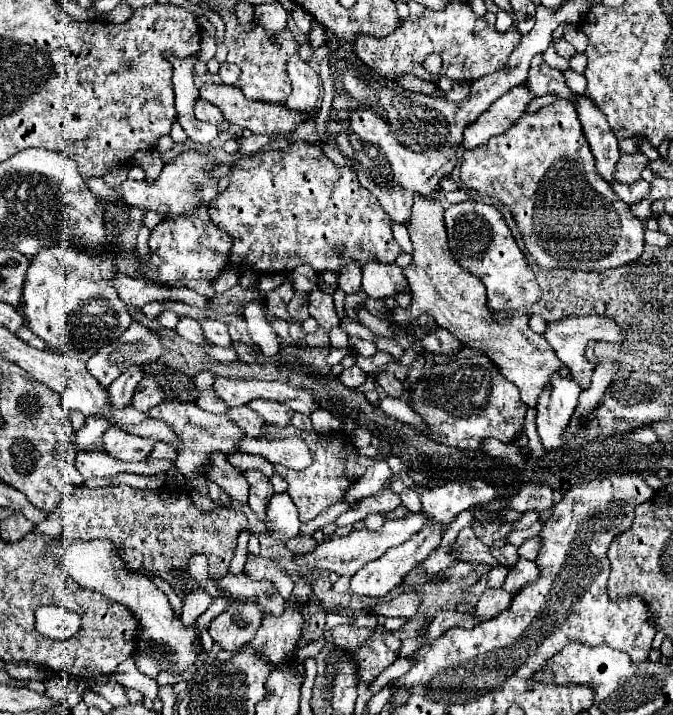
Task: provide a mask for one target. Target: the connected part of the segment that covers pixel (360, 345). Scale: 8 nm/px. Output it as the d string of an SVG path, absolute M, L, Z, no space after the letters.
M351 338L349 340L349 346L358 354L364 357L370 357L377 351L374 343L358 338Z

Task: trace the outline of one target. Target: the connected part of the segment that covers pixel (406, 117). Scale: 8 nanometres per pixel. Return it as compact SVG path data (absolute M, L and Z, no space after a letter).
M342 46L336 52L328 52L328 56L320 64L320 80L324 88L324 100L314 118L320 136L318 144L336 166L348 166L356 170L362 186L380 200L382 208L394 222L404 226L410 220L416 192L420 192L424 198L438 200L436 192L440 190L440 180L450 176L450 170L454 170L454 166L460 162L458 154L462 144L462 130L474 124L476 118L486 112L492 102L484 102L484 88L472 88L472 92L462 102L448 102L442 96L426 96L404 90L394 80L382 78L378 72L370 70L348 46Z

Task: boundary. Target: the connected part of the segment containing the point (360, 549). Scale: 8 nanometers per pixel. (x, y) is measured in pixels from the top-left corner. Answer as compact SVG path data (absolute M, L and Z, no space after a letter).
M420 510L420 512L412 512L412 514L406 514L404 518L396 518L396 520L386 520L384 526L380 530L352 530L350 534L346 536L334 536L332 540L320 544L316 550L312 550L310 554L300 554L296 556L296 566L304 572L310 572L310 570L328 570L328 572L336 572L340 576L352 576L362 564L374 560L374 558L380 558L388 548L392 546L398 546L406 540L410 540L414 534L418 534L422 530L422 526L426 526L428 522L428 516Z

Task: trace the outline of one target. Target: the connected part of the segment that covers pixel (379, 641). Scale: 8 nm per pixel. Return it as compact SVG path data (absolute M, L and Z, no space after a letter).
M374 630L366 644L360 646L352 658L356 660L354 666L358 668L358 678L364 682L372 682L380 676L394 660L398 660L398 652L402 648L402 640L394 634Z

